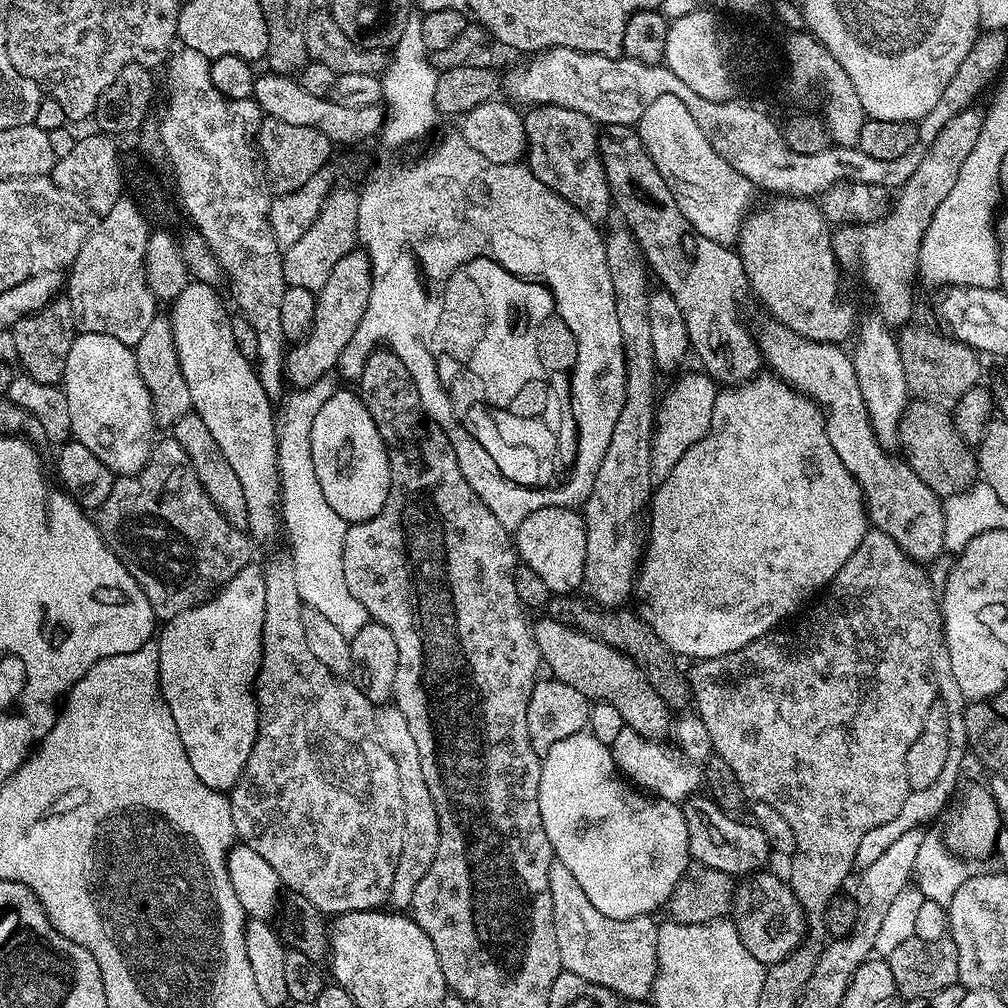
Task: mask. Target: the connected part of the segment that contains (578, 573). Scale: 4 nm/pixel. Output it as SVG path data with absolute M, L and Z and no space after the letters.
M565 506L562 508L543 508L534 510L514 530L514 543L516 555L542 582L546 582L549 593L572 594L583 585L584 563L586 562L586 526L584 517L575 507Z

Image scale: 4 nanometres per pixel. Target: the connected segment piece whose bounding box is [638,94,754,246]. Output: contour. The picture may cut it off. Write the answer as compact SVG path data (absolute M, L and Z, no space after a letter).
M673 94L655 99L646 108L638 131L650 158L654 158L654 166L658 166L662 178L671 186L690 226L714 242L735 245L740 239L741 226L754 208L754 185L710 146L693 115Z

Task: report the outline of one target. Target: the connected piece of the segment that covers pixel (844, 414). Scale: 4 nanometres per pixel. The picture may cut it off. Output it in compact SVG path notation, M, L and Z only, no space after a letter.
M767 322L758 328L758 343L760 353L773 373L781 379L787 380L794 388L804 392L812 400L820 405L820 411L824 414L824 429L830 438L830 446L834 446L834 454L842 458L842 464L846 470L858 482L858 486L864 495L864 507L868 509L868 518L871 527L882 534L890 534L894 542L905 552L911 560L925 562L924 560L936 560L944 552L944 534L946 518L944 517L944 505L941 497L936 495L918 474L903 459L892 457L891 451L878 442L874 434L874 426L870 422L870 414L866 410L866 401L862 398L862 386L858 384L858 374L854 374L854 362L851 355L839 344L823 344L817 340L811 340L800 336L794 330L775 322Z

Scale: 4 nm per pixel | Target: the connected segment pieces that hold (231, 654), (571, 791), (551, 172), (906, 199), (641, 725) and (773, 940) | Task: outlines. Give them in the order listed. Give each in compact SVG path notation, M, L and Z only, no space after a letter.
M250 562L242 566L242 570L238 570L238 574L234 574L234 578L230 578L230 582L226 582L205 604L182 610L182 614L172 617L158 632L160 693L166 706L170 706L170 714L174 714L174 726L178 726L178 738L182 738L182 746L190 766L194 766L194 774L198 774L201 782L213 792L227 793L239 782L250 758L250 750L254 750L260 721L254 685L260 672L262 626L265 622L264 570L259 563Z
M587 730L574 734L570 738L562 738L562 742L550 746L548 753L542 757L540 761L538 806L542 814L542 826L546 830L546 838L550 838L553 857L562 866L566 866L566 870L570 870L570 874L574 874L574 878L578 878L578 886L582 886L586 898L590 898L594 910L602 910L602 914L606 914L606 918L629 920L630 918L655 913L655 908L663 909L667 905L674 886L678 886L678 882L683 878L685 870L690 866L687 826L683 807L679 803L670 800L662 800L651 794L645 795L643 791L633 787L631 783L625 782L616 770L611 747L598 742L598 738L594 738L591 732Z
M539 105L524 119L524 129L527 132L528 147L526 149L526 164L532 173L539 178L546 187L554 190L563 200L568 200L579 210L585 219L601 222L613 211L614 205L610 186L606 182L606 170L602 166L600 157L600 132L598 124L580 114L572 108L558 107L556 105Z
M975 107L958 113L934 138L918 170L895 193L896 201L891 201L890 211L883 219L871 223L857 223L844 226L834 236L837 253L844 254L847 248L853 248L860 259L860 276L876 303L875 311L881 320L889 326L904 326L912 316L912 279L917 279L920 266L920 247L922 238L934 218L934 210L942 206L942 198L950 194L950 186L958 179L958 170L966 162L966 154L974 150L978 134L982 130L983 115Z
M541 618L540 621L535 621L532 637L536 639L541 661L552 671L549 673L555 679L574 686L574 690L591 701L616 707L625 727L648 739L661 739L662 734L671 729L671 709L629 656L582 634L560 620Z
M768 871L753 872L737 883L730 913L730 919L742 938L742 946L746 946L746 950L750 950L750 954L754 954L754 958L758 958L758 962L762 962L765 966L782 962L782 958L786 958L806 940L806 917L798 898L792 893L791 883L784 881L783 884L774 873Z

